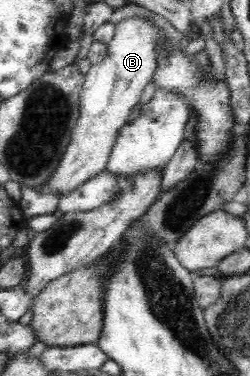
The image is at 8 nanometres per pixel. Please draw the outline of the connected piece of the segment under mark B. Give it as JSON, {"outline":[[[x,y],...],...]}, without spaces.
{"outline":[[[126,18],[115,27],[116,34],[107,45],[106,57],[102,63],[92,65],[84,75],[79,96],[79,119],[57,169],[41,187],[36,188],[38,193],[66,195],[104,171],[119,130],[128,123],[132,108],[140,102],[146,84],[153,80],[158,48],[162,44],[160,30],[146,18]]]}

